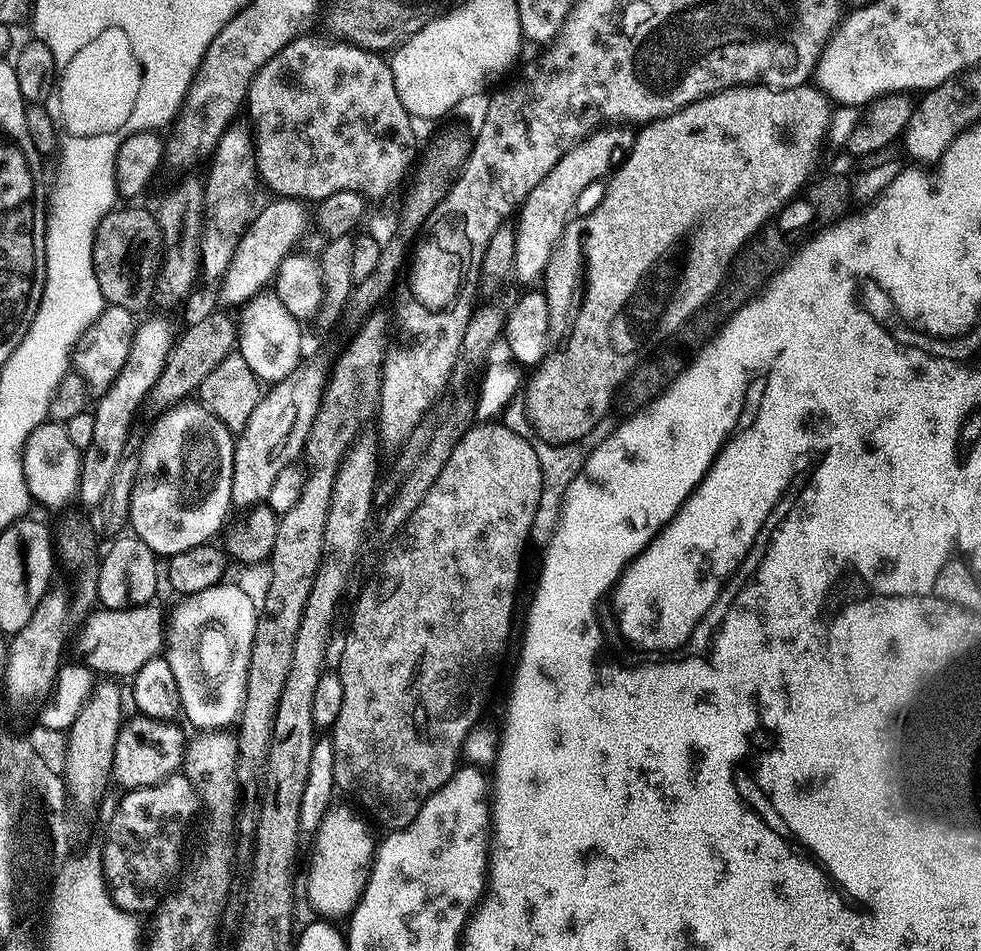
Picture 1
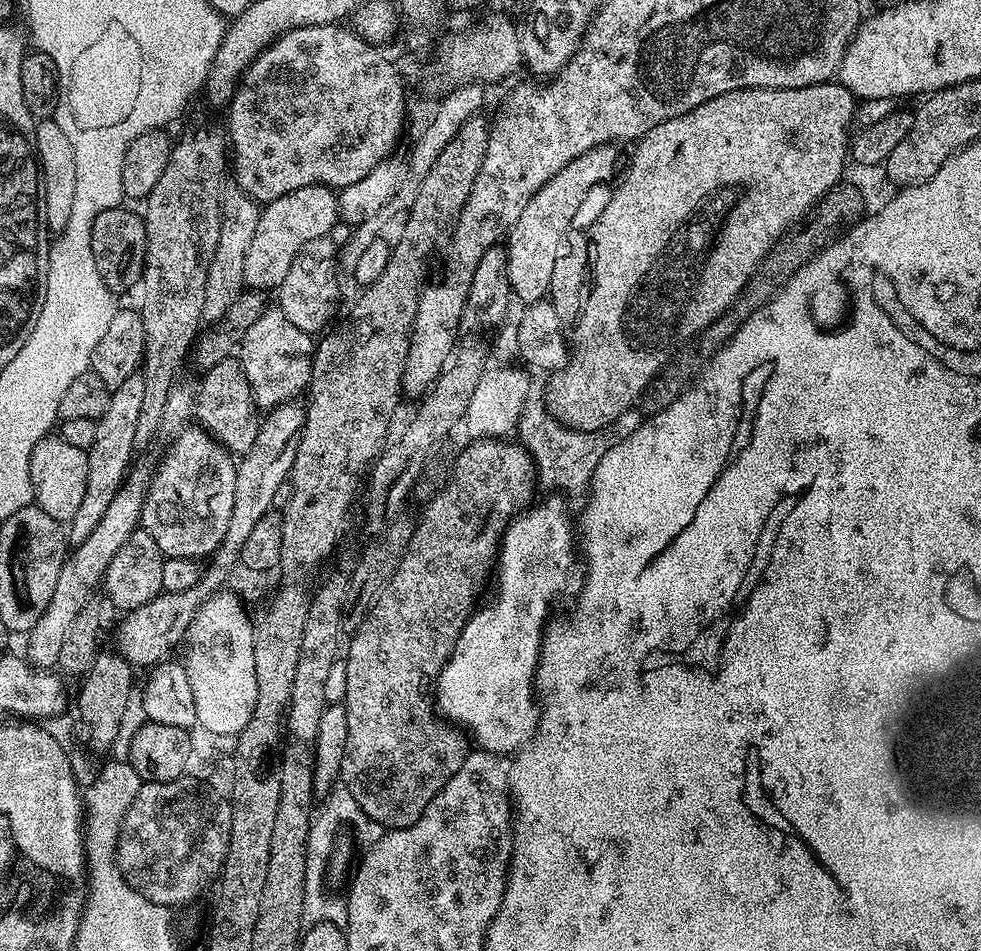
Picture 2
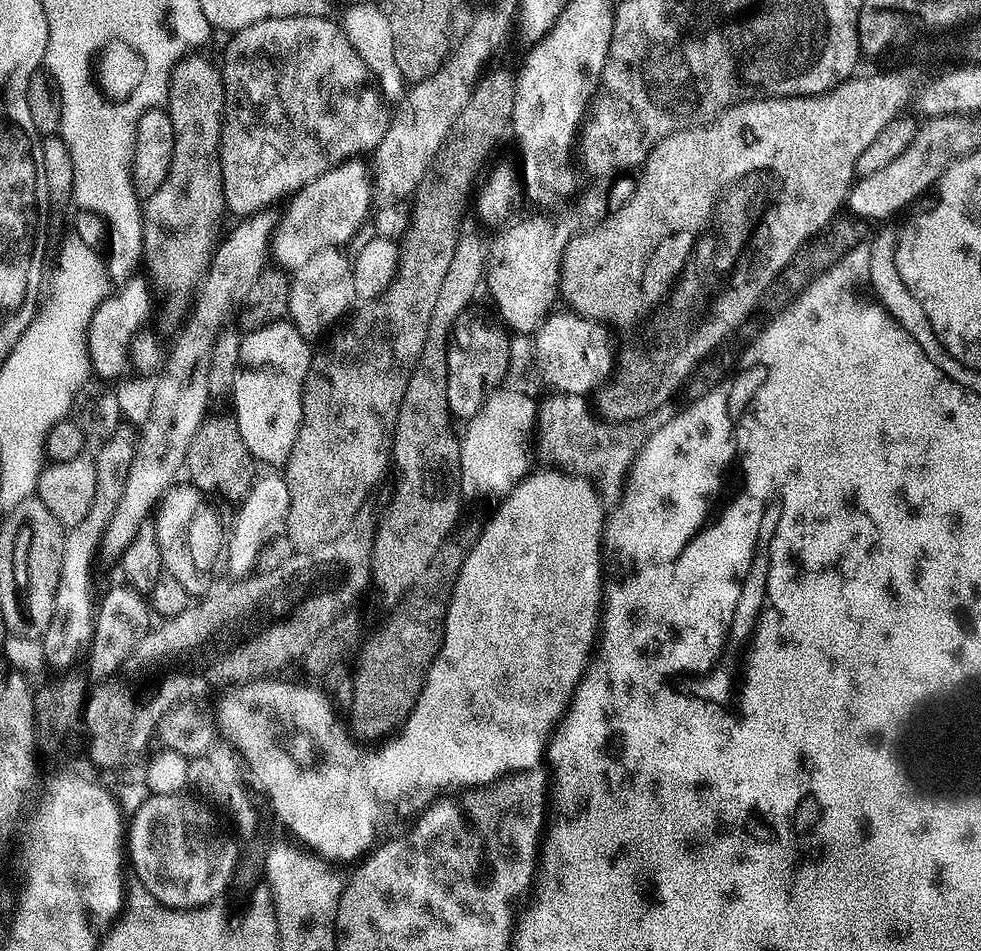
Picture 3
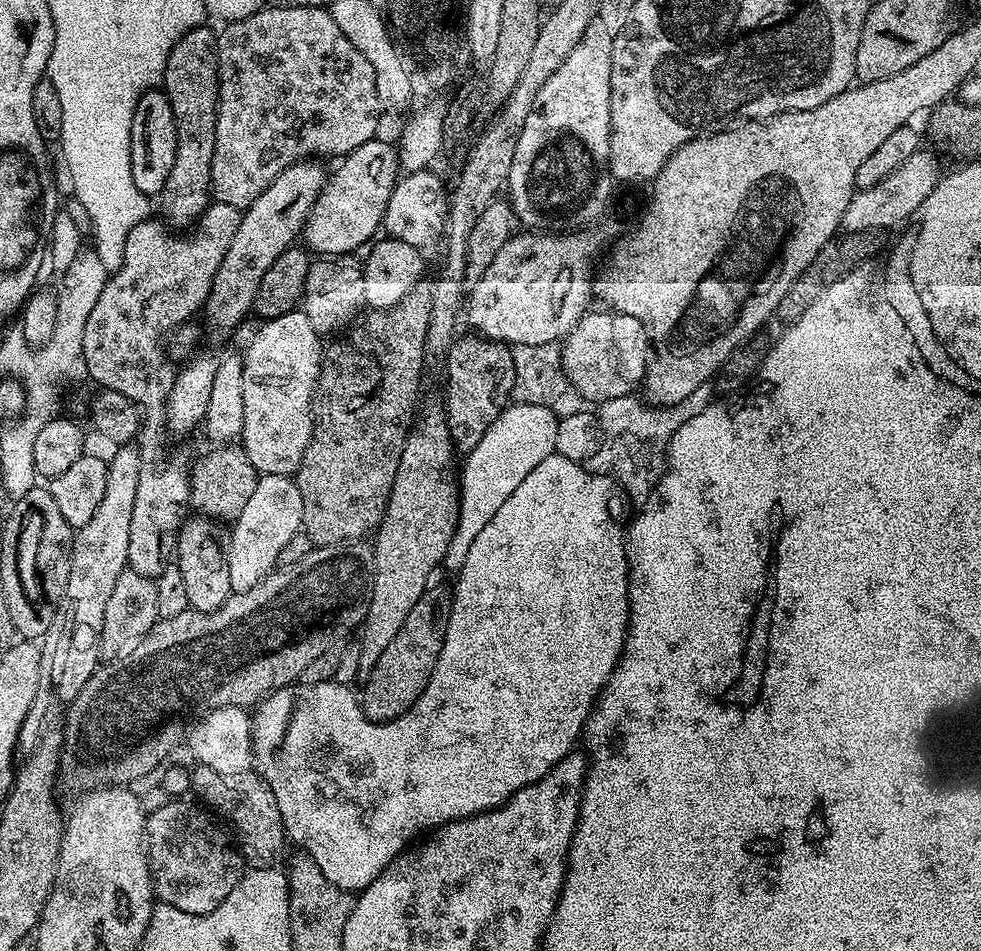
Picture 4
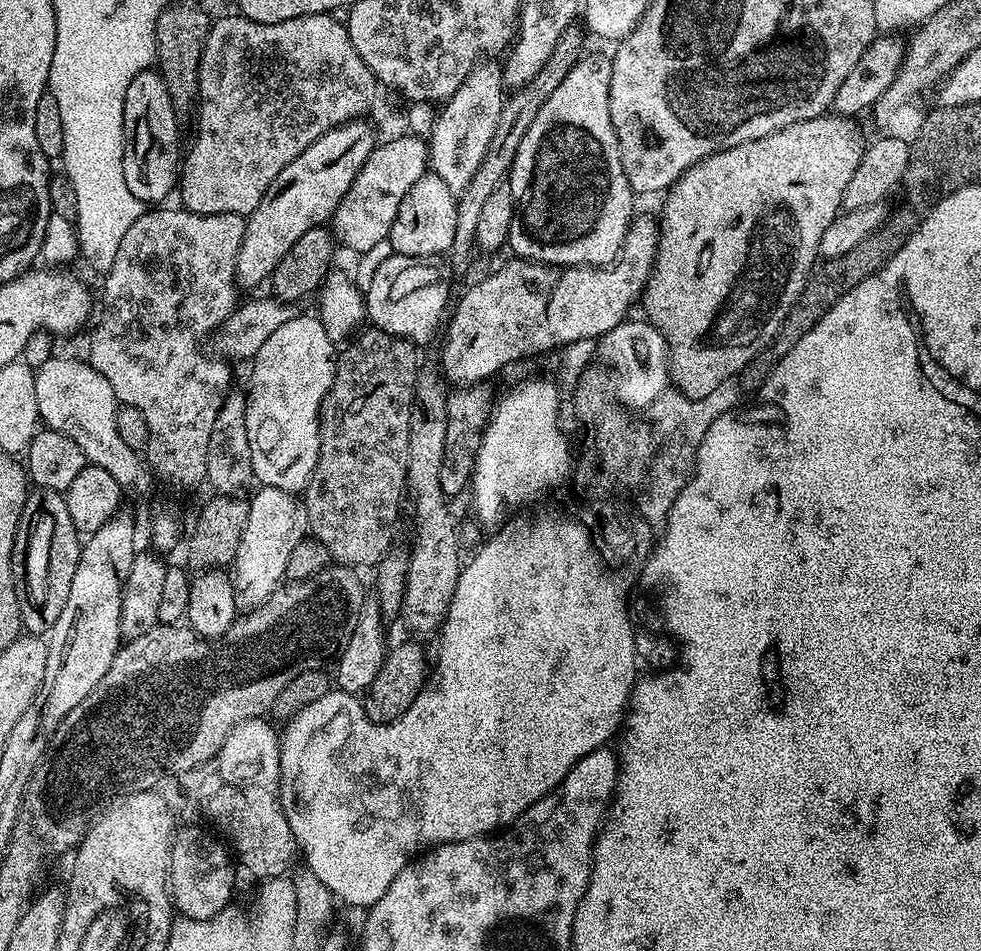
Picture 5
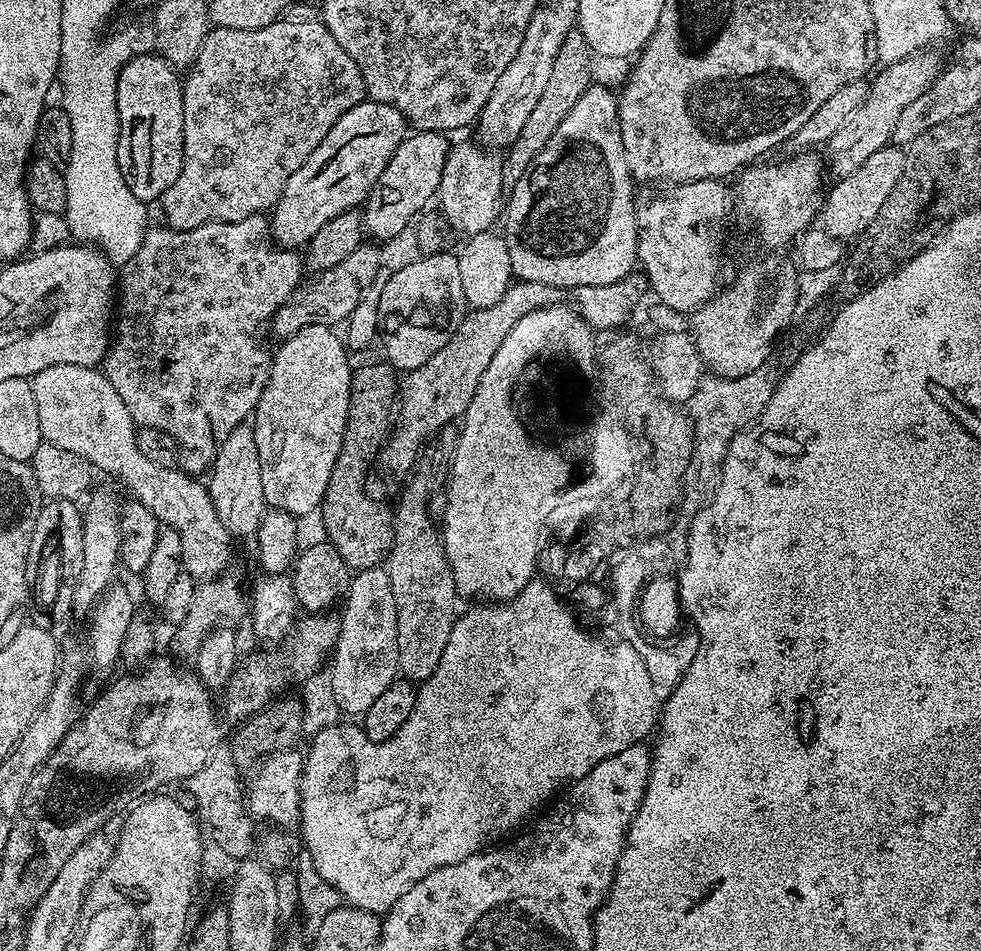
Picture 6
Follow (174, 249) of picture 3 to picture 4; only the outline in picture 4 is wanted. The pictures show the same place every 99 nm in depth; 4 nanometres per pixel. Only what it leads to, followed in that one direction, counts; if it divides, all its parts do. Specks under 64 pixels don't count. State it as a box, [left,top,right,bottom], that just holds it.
[159,26,220,230]

